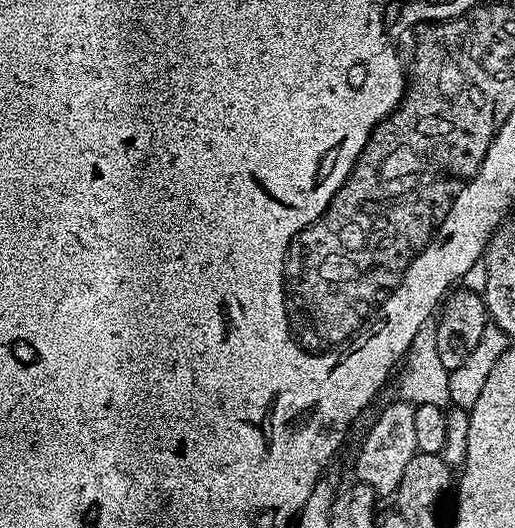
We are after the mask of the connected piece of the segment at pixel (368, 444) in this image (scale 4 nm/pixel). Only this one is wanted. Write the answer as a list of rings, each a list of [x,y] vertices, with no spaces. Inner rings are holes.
[[[392,400],[392,403],[372,422],[372,427],[360,444],[360,452],[356,456],[355,481],[374,488],[381,499],[391,499],[395,495],[398,484],[402,484],[402,475],[406,472],[406,464],[418,452],[418,427],[414,424],[416,407],[411,402]]]

